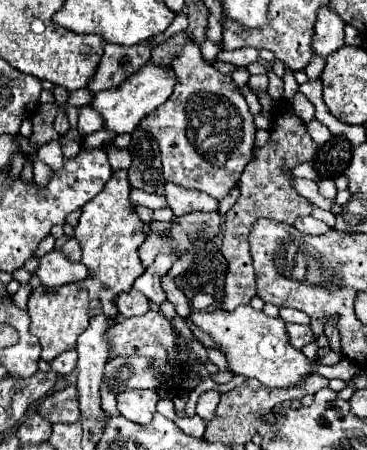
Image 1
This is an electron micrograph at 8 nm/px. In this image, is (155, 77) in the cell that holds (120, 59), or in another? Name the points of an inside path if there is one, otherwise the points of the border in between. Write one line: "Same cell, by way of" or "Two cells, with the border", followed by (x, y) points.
Two cells, with the border (93, 94), (118, 87), (126, 79), (140, 71), (150, 60)

